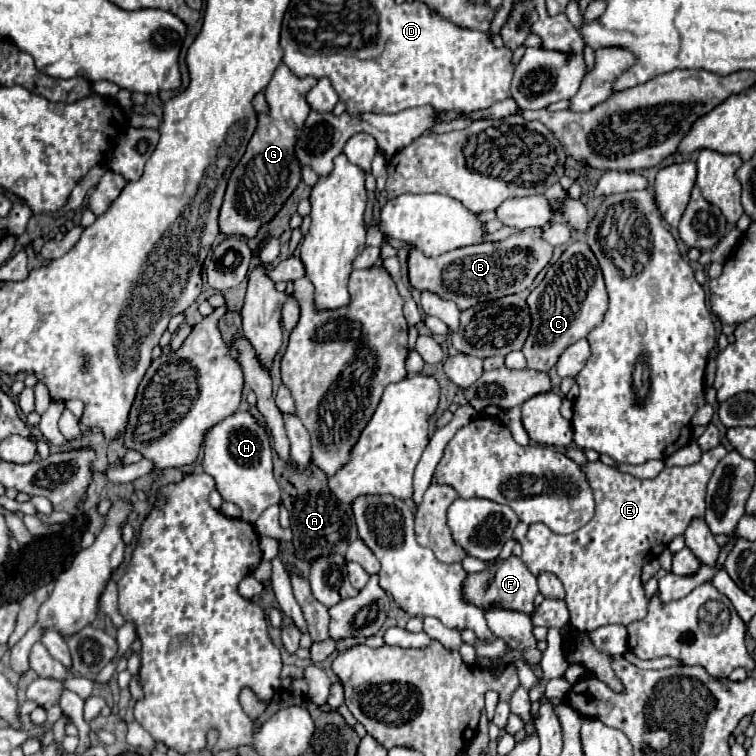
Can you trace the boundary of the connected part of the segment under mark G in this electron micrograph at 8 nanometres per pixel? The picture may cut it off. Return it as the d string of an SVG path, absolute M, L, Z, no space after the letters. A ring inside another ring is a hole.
M280 64L266 86L266 102L270 106L268 116L272 120L260 120L256 134L250 138L246 154L234 168L228 190L224 196L224 204L220 210L220 230L224 234L254 238L256 230L268 222L280 206L286 202L286 198L292 194L292 190L300 182L300 164L294 156L294 144L298 138L298 130L302 128L306 114L310 112L310 106L306 102L306 94L318 80L298 78L294 72L288 70L286 64Z

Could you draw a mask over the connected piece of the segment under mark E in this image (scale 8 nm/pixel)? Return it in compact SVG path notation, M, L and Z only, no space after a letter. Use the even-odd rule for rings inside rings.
M718 444L716 448L706 450L700 462L690 466L666 466L652 480L634 478L602 462L584 464L584 470L586 470L586 476L590 478L590 486L594 490L594 500L596 500L594 518L580 530L566 536L554 534L546 524L532 524L522 542L522 562L528 566L528 570L534 576L538 576L542 570L552 572L564 584L572 626L576 626L580 632L592 632L608 624L630 626L632 622L638 622L646 616L648 598L644 594L644 588L640 588L640 572L644 564L660 556L660 552L672 542L676 534L684 534L692 518L704 516L706 482L710 480L714 466L724 458L724 454L726 454L726 448Z

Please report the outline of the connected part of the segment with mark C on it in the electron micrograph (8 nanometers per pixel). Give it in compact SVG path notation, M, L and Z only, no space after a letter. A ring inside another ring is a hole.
M584 240L572 242L564 254L548 268L544 280L530 292L526 298L532 326L530 334L524 342L524 356L528 360L528 368L538 372L548 372L556 366L560 354L580 338L586 338L588 332L602 322L608 310L608 294L604 286L604 278L598 266L596 256L588 248Z

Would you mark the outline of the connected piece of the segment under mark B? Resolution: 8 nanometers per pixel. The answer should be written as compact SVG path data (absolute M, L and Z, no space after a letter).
M528 228L526 232L504 242L464 246L436 258L428 258L418 248L410 248L410 284L420 292L432 292L444 300L454 300L460 310L468 310L478 302L486 302L490 298L496 300L508 294L522 292L534 282L536 274L548 264L552 256L552 246L540 238L540 232L540 228Z

